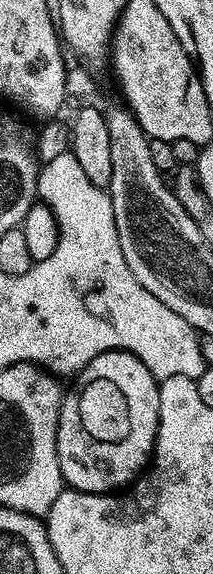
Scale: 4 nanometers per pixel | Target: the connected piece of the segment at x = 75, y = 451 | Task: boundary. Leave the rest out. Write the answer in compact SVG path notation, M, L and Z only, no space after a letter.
M103 351L97 357L93 357L93 361L89 361L87 368L79 372L72 383L75 384L72 385L71 391L69 387L63 397L63 407L59 410L59 428L57 429L57 457L61 465L64 484L77 491L98 491L100 493L115 493L134 484L144 468L148 466L155 449L155 434L159 428L159 383L155 376L149 373L147 366L136 355L130 355L128 351Z

